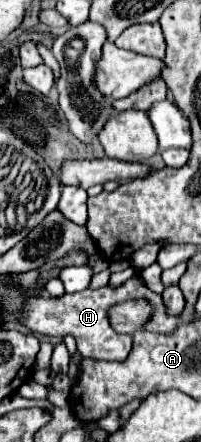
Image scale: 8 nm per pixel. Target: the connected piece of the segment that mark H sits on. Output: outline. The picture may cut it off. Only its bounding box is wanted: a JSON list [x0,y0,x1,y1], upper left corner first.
[19,277,179,361]

